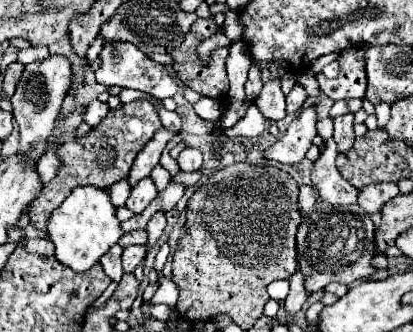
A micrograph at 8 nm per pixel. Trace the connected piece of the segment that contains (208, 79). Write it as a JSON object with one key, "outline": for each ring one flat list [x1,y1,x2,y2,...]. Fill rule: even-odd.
{"outline":[[206,17,206,19,196,19,188,37,184,37,180,49,176,47,172,51,172,57,174,57,174,71,176,75,184,81,186,87,198,91,200,95,204,97,212,97,216,101,220,101,222,105,226,105,226,99,228,99,228,75,226,75,226,59,230,55,230,47,224,47,224,49,216,49,216,53,212,53,212,57,208,61,200,61,200,55,196,55,196,45,200,39,204,37,210,37,210,35,216,35,220,33,222,29,214,23,214,17]]}

